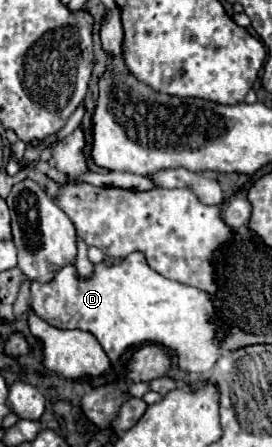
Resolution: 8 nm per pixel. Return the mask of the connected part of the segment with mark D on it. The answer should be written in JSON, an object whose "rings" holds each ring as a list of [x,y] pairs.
{"rings":[[[139,252],[129,254],[119,264],[105,264],[105,262],[95,264],[93,274],[89,278],[79,276],[75,266],[67,264],[61,270],[57,270],[57,274],[49,282],[33,280],[31,298],[33,298],[33,314],[37,314],[47,324],[55,328],[79,328],[95,334],[95,338],[99,340],[111,362],[117,362],[125,350],[141,346],[145,342],[173,348],[179,356],[179,368],[191,374],[205,374],[219,358],[221,334],[217,334],[215,330],[217,324],[211,322],[215,318],[215,308],[211,304],[211,298],[193,286],[185,286],[175,280],[163,278],[161,274],[157,274],[147,266],[145,256]]]}

